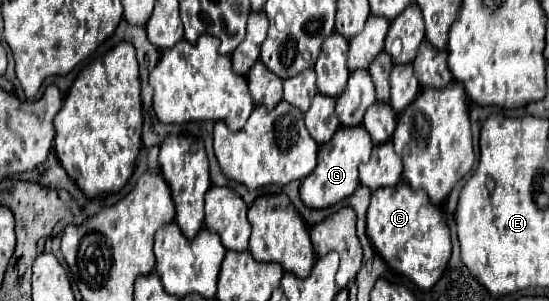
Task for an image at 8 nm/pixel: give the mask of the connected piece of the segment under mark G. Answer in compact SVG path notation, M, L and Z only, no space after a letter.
M340 126L336 130L336 136L332 136L330 142L322 144L318 150L318 164L316 168L302 180L300 184L300 198L308 208L326 208L342 198L350 196L358 186L358 166L360 162L366 162L372 152L372 138L368 132L364 132L364 126Z

